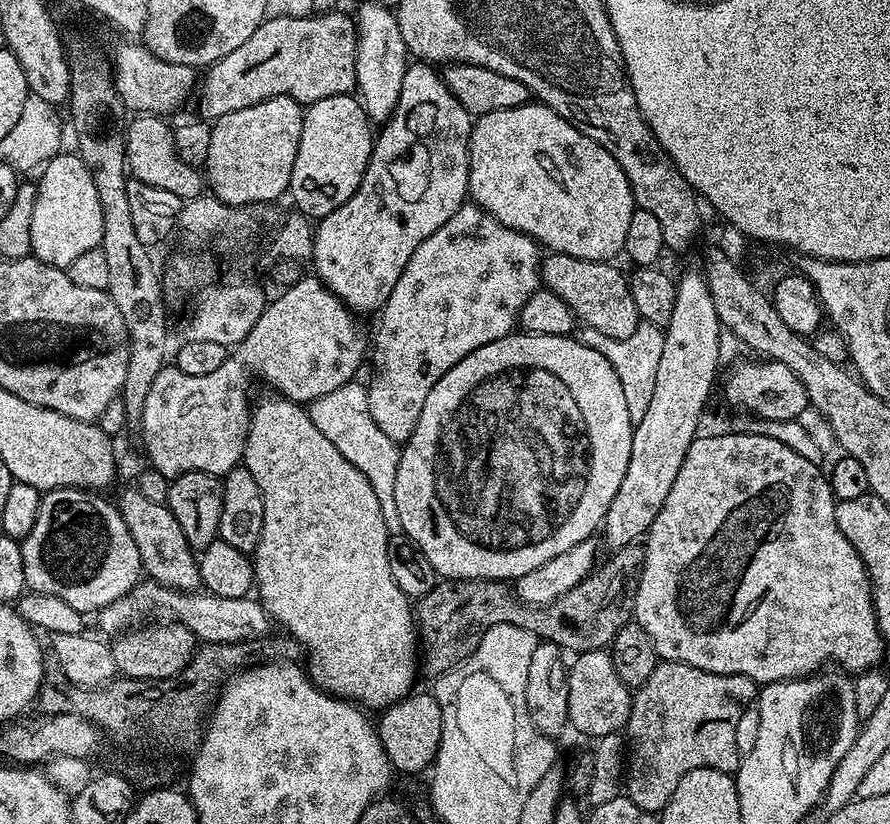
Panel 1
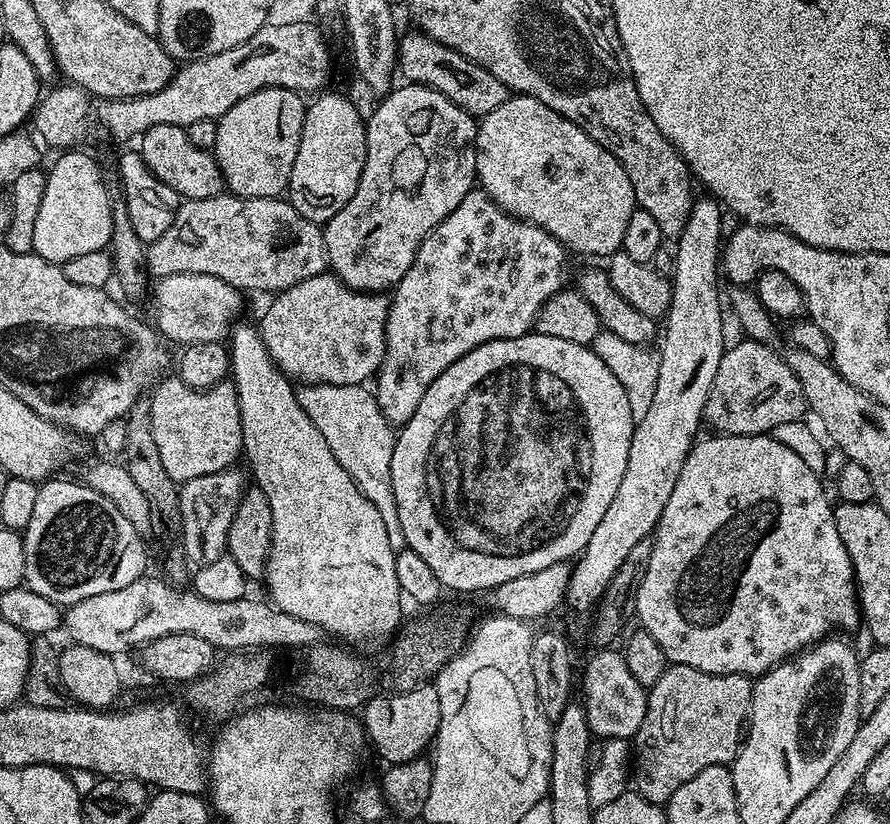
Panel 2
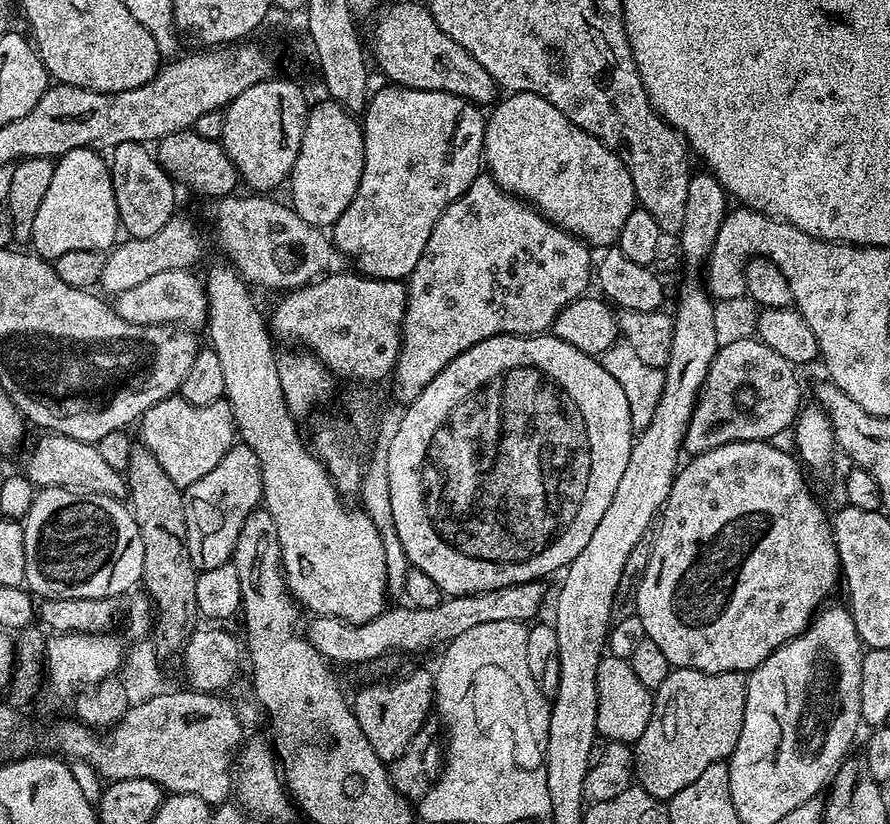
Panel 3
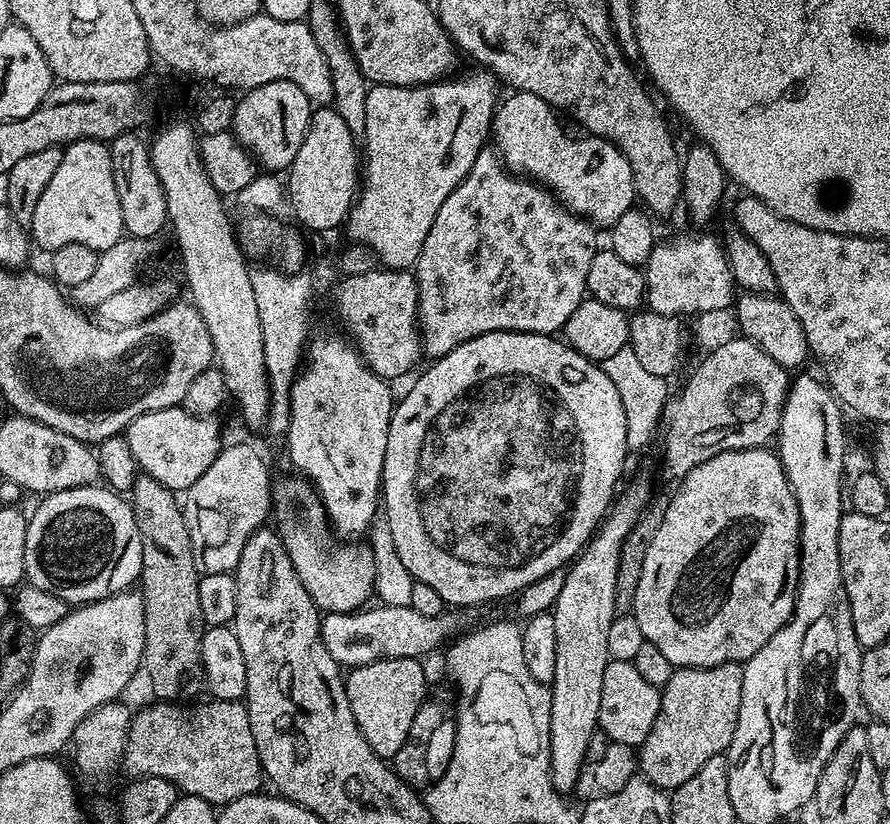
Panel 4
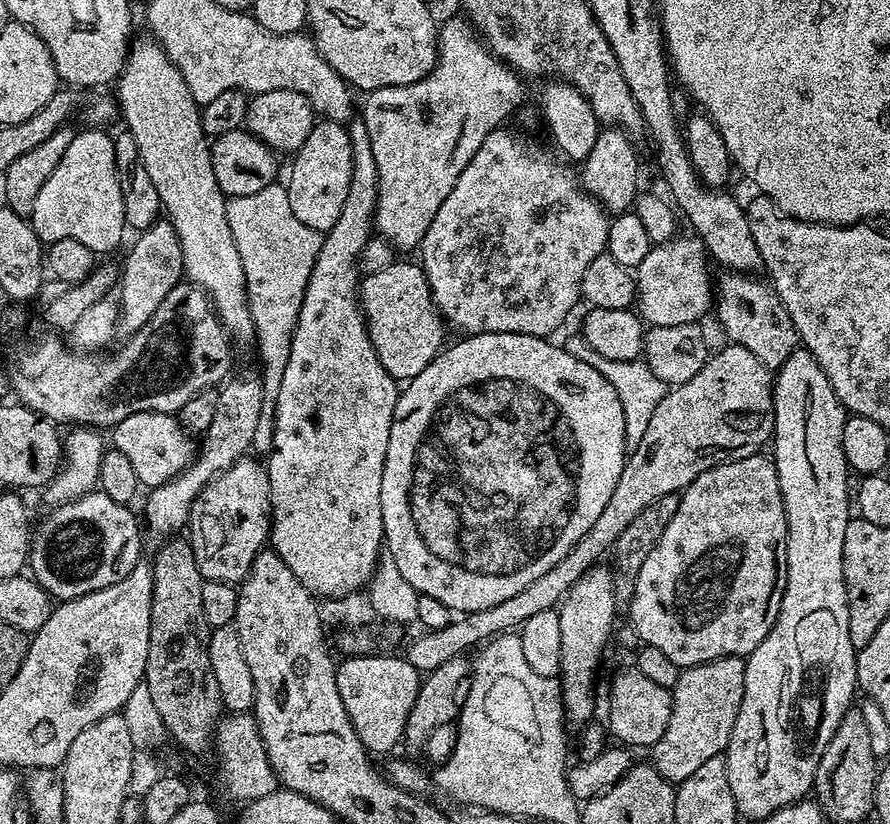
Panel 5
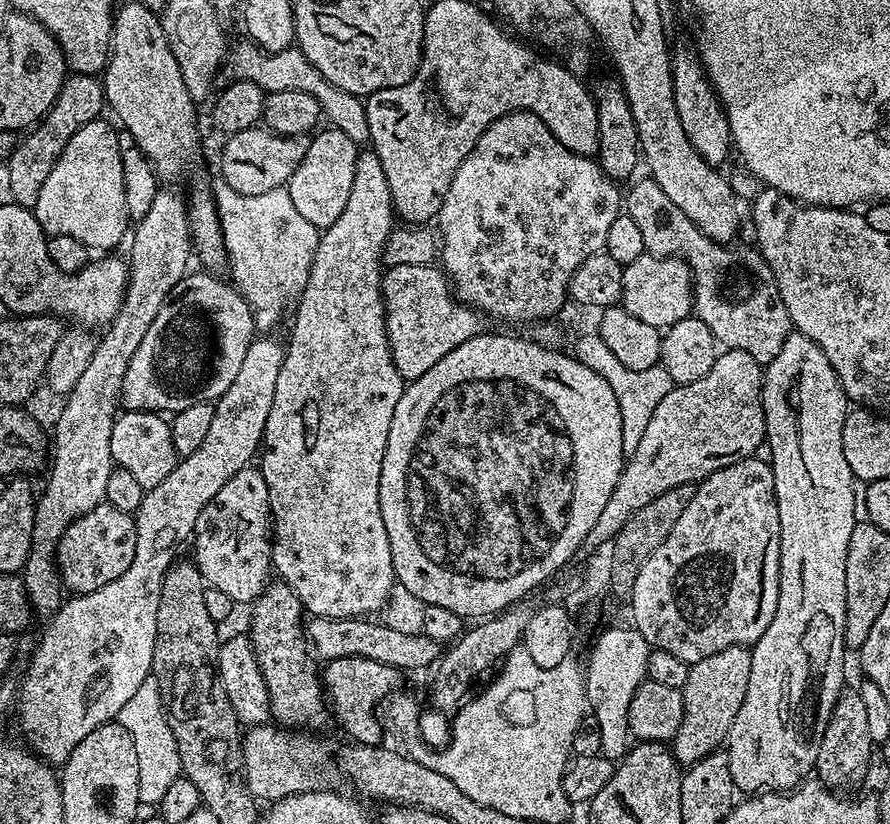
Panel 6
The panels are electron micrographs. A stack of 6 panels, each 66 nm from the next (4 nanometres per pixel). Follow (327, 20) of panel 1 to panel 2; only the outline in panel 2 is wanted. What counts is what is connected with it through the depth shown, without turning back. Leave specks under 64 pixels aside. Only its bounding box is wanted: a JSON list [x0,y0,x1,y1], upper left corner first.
[35,22,332,150]

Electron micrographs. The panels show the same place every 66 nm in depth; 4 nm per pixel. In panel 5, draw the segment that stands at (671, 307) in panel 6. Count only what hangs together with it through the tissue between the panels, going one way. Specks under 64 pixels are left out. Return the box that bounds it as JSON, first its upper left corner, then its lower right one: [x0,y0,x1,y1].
[634,235,714,328]

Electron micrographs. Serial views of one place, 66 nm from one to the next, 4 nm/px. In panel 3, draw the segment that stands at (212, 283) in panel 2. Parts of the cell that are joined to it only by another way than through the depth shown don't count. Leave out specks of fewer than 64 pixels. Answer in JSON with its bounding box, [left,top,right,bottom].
[114,268,208,330]

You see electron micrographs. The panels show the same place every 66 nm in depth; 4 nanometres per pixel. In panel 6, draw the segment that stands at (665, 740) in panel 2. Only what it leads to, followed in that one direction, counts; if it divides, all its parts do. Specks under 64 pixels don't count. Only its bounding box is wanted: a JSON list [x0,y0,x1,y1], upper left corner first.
[670,644,751,764]

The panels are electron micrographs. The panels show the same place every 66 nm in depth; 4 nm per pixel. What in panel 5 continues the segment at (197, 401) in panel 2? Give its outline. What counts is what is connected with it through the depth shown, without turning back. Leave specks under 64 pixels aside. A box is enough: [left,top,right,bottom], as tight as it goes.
[110,412,194,490]

